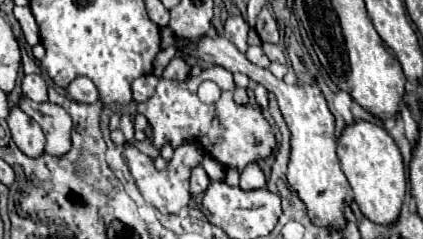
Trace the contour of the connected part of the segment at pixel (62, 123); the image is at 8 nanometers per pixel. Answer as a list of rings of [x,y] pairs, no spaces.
[[[27,96],[19,98],[19,106],[25,114],[29,114],[39,126],[43,128],[43,134],[47,138],[45,152],[53,156],[63,156],[71,148],[71,116],[57,104],[51,102],[33,102]]]

